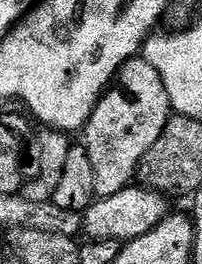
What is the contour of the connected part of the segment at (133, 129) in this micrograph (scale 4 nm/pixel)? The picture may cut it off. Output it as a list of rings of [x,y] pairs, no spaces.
[[[142,58],[123,63],[123,69],[99,99],[99,104],[93,110],[85,129],[85,147],[89,154],[89,162],[93,162],[93,186],[96,197],[117,194],[136,179],[141,158],[145,158],[145,150],[149,150],[149,146],[153,146],[153,142],[161,138],[172,115],[169,94],[165,94],[165,82],[161,82],[161,74],[157,74],[157,70],[153,70],[153,66],[149,66],[149,62]]]

